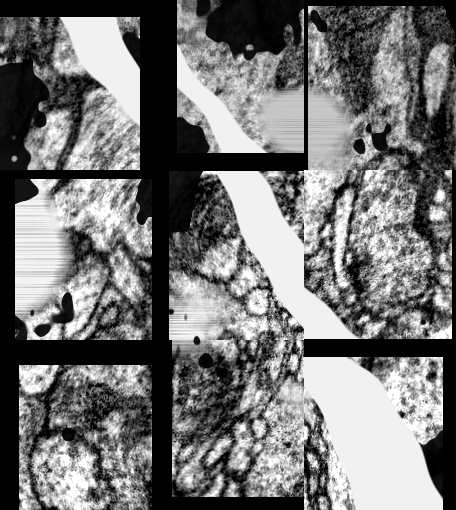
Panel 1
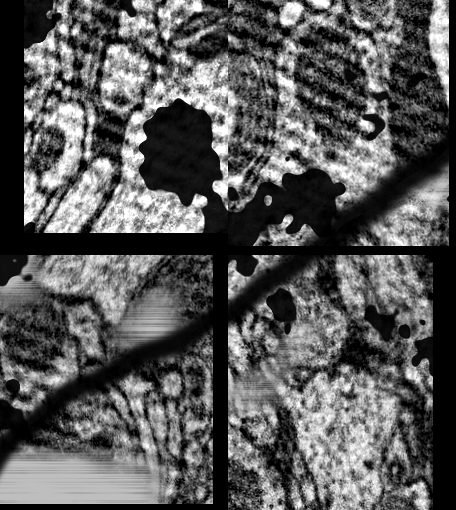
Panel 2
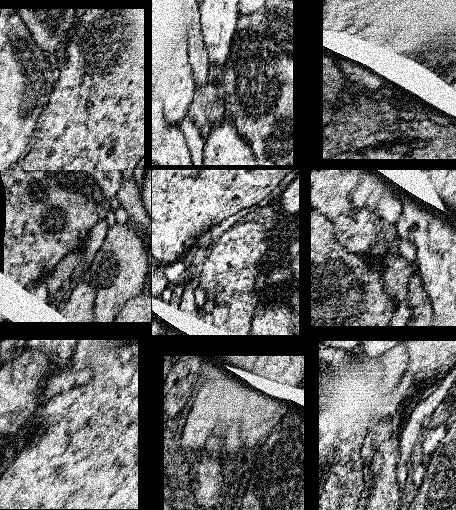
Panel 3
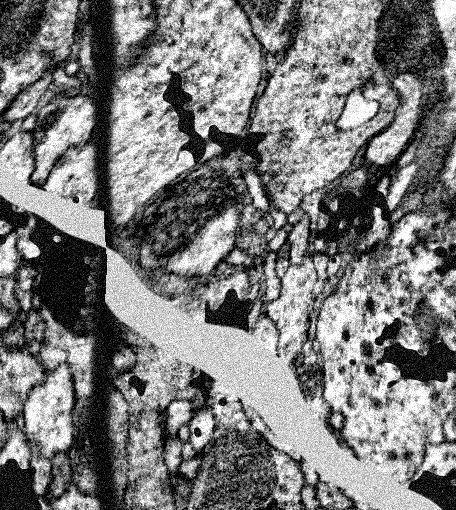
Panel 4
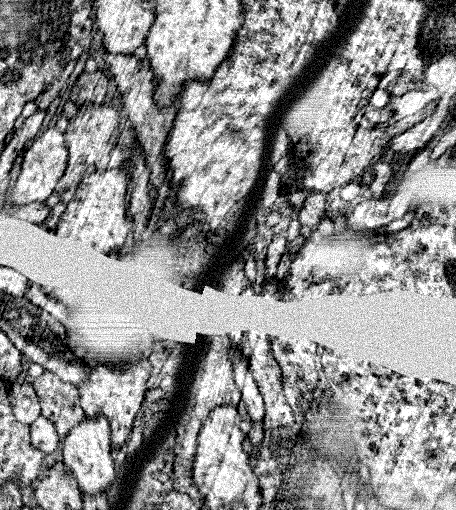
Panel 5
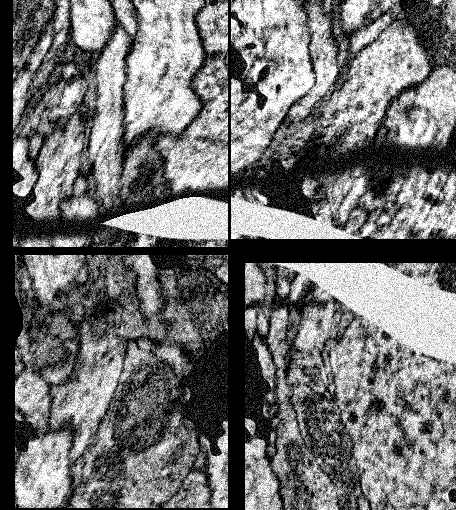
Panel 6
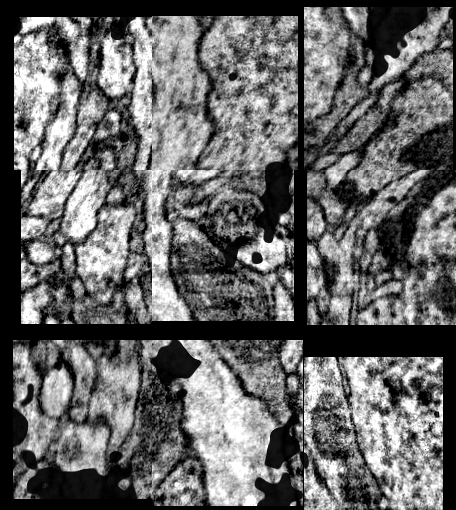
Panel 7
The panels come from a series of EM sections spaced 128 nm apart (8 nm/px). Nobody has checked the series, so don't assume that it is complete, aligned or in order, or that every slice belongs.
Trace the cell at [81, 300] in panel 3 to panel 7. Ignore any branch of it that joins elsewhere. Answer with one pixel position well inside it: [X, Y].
[50, 200]

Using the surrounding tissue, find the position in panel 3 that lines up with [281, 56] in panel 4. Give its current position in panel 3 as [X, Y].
[60, 86]

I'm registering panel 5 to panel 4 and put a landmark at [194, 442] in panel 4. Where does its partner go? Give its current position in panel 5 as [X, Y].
[251, 440]

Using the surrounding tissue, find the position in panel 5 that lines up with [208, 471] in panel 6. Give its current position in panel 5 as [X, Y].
[187, 489]

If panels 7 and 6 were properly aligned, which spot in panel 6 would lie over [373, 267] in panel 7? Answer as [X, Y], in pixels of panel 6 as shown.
[348, 215]

